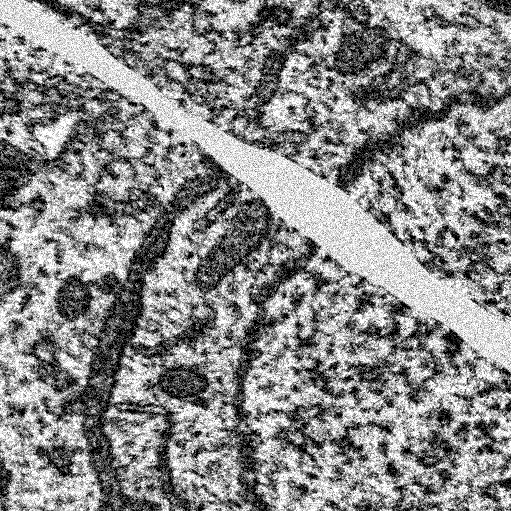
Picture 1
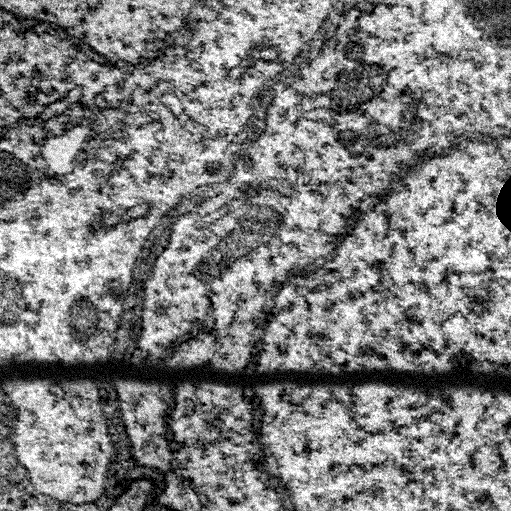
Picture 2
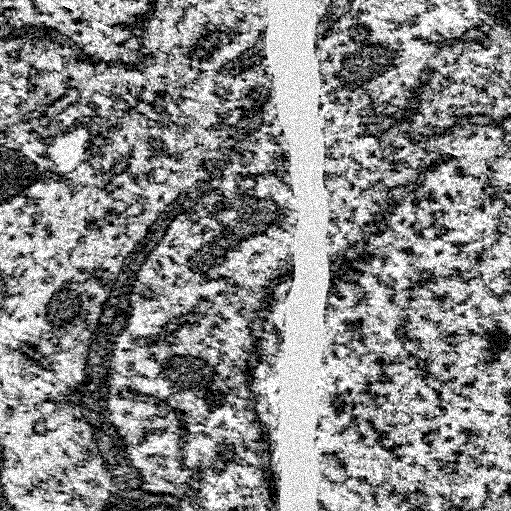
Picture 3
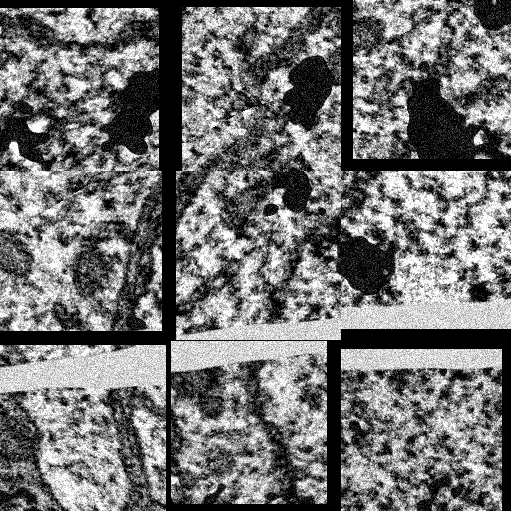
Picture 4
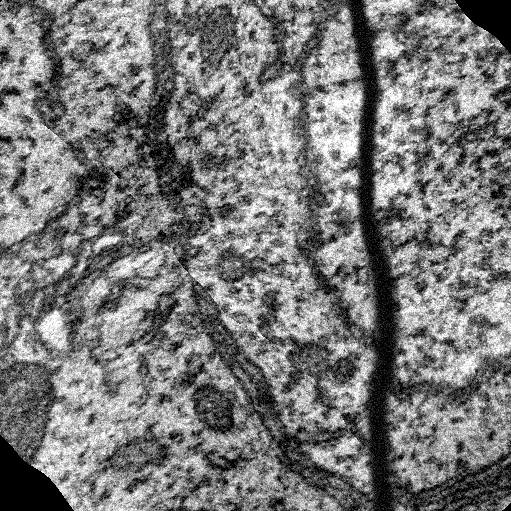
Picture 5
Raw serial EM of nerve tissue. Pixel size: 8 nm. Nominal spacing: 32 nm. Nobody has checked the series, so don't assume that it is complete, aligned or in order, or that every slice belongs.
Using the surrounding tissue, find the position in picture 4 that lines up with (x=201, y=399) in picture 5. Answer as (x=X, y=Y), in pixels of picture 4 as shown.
(x=86, y=262)

